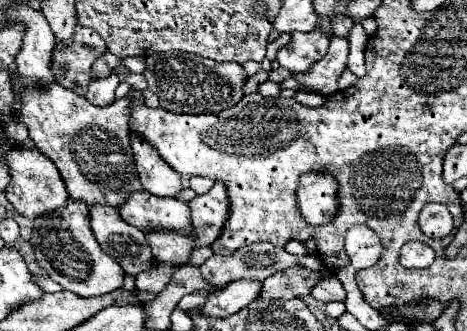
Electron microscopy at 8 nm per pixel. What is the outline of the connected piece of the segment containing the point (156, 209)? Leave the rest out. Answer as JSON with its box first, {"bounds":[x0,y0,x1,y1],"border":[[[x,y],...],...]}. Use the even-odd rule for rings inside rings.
{"bounds":[117,191,191,235],"border":[[[135,191],[117,207],[119,215],[133,227],[141,231],[151,229],[173,229],[183,235],[189,235],[191,211],[189,205],[175,197],[157,197],[147,191]]]}

